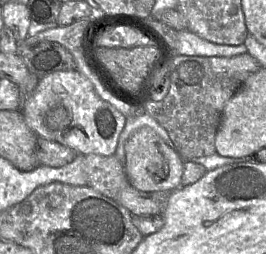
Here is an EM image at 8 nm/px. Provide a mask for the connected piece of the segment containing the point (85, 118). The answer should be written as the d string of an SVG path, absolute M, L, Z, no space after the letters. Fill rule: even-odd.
M76 70L56 71L39 78L22 114L38 138L56 140L82 155L114 155L126 123L126 117L101 99L92 83Z

